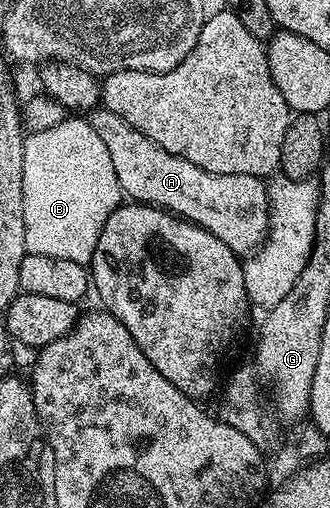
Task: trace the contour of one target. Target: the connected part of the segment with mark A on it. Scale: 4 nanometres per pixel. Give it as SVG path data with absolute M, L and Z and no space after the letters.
M104 106L91 108L88 119L90 125L102 133L104 146L108 146L108 158L112 158L112 170L116 170L116 182L131 201L152 204L155 208L164 208L184 220L191 220L204 230L216 234L216 238L220 238L220 242L224 242L224 246L228 246L228 250L235 252L239 258L253 256L266 243L266 237L270 234L270 190L263 177L252 174L212 174L188 162L188 158L168 154L164 146L156 146L148 134L140 134L132 122L124 122L120 114Z

